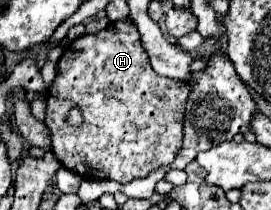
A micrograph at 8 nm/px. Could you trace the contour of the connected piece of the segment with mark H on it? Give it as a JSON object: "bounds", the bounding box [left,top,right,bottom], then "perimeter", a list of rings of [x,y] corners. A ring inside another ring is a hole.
{"bounds":[44,19,190,183],"perimeter":[[[132,19],[110,23],[104,31],[96,35],[82,35],[72,41],[60,61],[58,75],[48,89],[48,109],[44,123],[52,133],[52,151],[60,157],[60,163],[84,179],[114,179],[118,183],[128,183],[136,177],[146,177],[152,169],[170,165],[182,145],[182,121],[184,105],[190,87],[186,81],[176,81],[158,75],[144,53],[140,35]],[[78,105],[84,115],[84,123],[78,129],[66,125],[68,111]]]}

